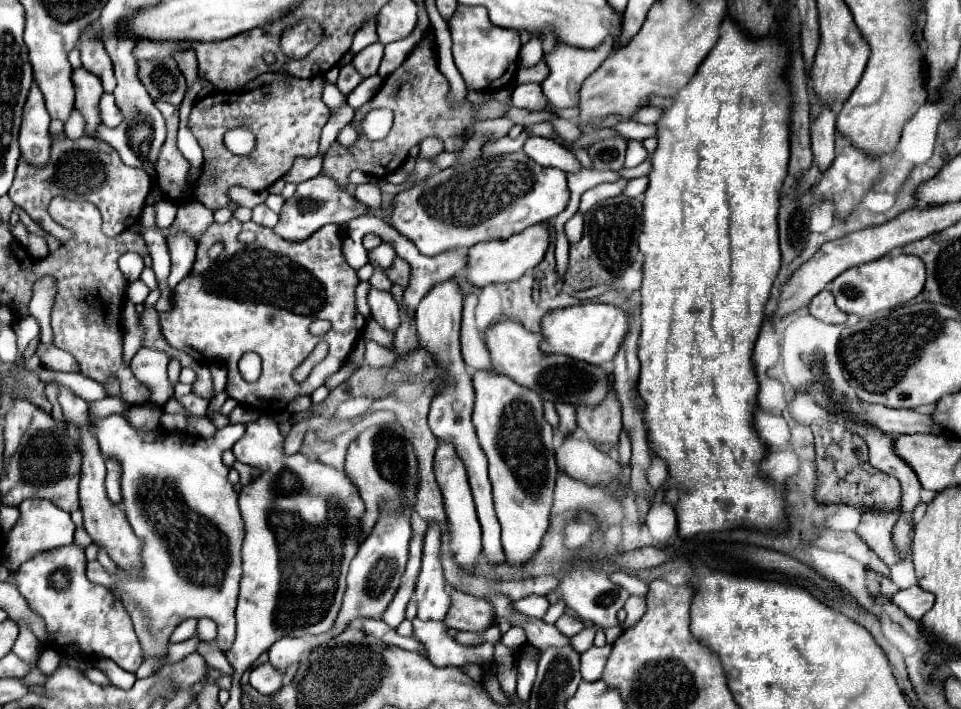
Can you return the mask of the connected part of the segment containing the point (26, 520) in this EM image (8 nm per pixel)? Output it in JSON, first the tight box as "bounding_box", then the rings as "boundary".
{"bounding_box":[3,498,75,572],"boundary":[[[29,498],[29,500],[23,500],[17,508],[19,508],[21,516],[19,516],[17,524],[13,526],[13,530],[9,532],[7,544],[3,548],[3,566],[7,566],[11,572],[15,572],[25,560],[33,558],[37,552],[73,544],[75,524],[73,524],[71,516],[67,512],[63,512],[61,508],[57,508],[53,502]]]}

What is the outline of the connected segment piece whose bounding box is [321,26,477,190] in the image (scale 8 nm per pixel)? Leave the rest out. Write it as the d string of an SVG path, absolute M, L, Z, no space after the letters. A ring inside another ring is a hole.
M429 26L423 32L423 38L415 46L415 50L409 54L409 58L393 74L389 74L385 78L385 84L379 90L379 94L369 104L363 104L355 112L355 118L353 118L351 124L359 134L357 142L351 148L343 148L339 142L333 142L333 146L329 146L327 154L323 156L321 174L333 178L345 190L349 188L349 172L355 170L355 168L376 178L385 178L387 174L395 172L405 162L409 150L413 146L421 144L427 136L441 138L445 142L447 152L459 152L463 148L463 144L469 140L473 126L477 124L475 106L467 102L463 106L451 108L449 102L447 102L447 92L449 92L449 82L437 66L435 34L433 34L433 28ZM375 106L389 108L395 114L395 122L393 122L393 128L391 128L389 136L379 140L379 142L367 140L363 130L361 130L361 118L369 110L373 110Z

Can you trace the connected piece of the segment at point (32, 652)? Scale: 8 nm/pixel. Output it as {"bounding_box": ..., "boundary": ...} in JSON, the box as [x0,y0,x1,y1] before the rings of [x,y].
{"bounding_box":[13,622,41,670],"boundary":[[[17,622],[19,624],[19,638],[13,646],[13,652],[25,660],[27,664],[31,664],[31,670],[35,668],[35,662],[41,654],[41,646],[39,646],[39,640],[35,638],[35,634],[25,626],[25,622]]]}

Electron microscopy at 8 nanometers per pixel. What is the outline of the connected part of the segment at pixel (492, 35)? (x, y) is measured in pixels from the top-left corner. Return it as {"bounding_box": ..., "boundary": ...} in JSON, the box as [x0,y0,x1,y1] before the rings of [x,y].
{"bounding_box":[449,6,521,92],"boundary":[[[459,6],[449,20],[453,38],[453,58],[469,90],[495,92],[503,86],[511,86],[517,74],[517,56],[521,50],[519,32],[491,24],[483,6]]]}

